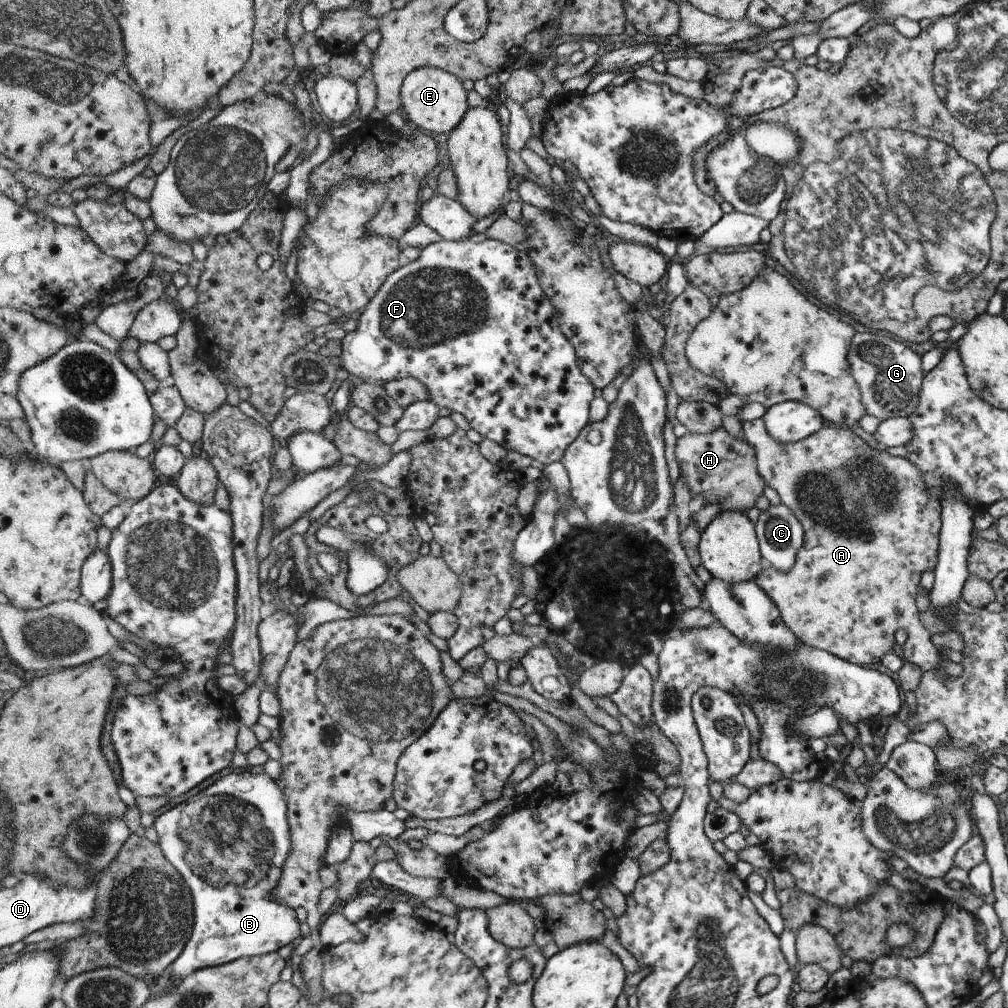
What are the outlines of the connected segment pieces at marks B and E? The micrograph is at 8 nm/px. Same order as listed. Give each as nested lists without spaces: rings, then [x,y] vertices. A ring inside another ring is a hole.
[[[250,771],[238,772],[238,774],[236,772],[224,774],[220,780],[203,792],[190,797],[187,802],[181,803],[168,810],[168,812],[164,812],[164,814],[156,817],[153,825],[159,838],[158,843],[161,845],[165,857],[185,877],[186,884],[189,885],[190,892],[193,893],[193,934],[189,938],[188,946],[181,952],[180,958],[173,963],[172,967],[174,976],[178,980],[186,979],[193,972],[206,967],[217,967],[218,965],[223,965],[242,957],[265,955],[266,953],[277,951],[300,936],[300,922],[296,918],[296,912],[289,906],[282,905],[281,902],[275,901],[271,897],[271,890],[276,886],[280,878],[282,865],[292,848],[288,824],[288,808],[284,792],[272,777],[269,777],[266,773],[252,774]]]
[[[422,67],[409,72],[408,78],[404,80],[404,86],[401,87],[401,108],[412,120],[414,128],[431,132],[432,135],[448,135],[465,118],[468,102],[460,78],[436,67]]]

